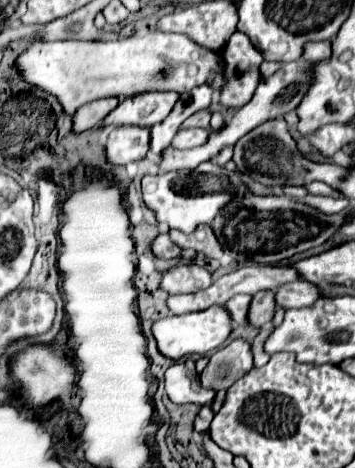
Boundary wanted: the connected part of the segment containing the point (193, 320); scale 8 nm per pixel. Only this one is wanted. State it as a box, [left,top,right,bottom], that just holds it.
[152,305,232,361]

